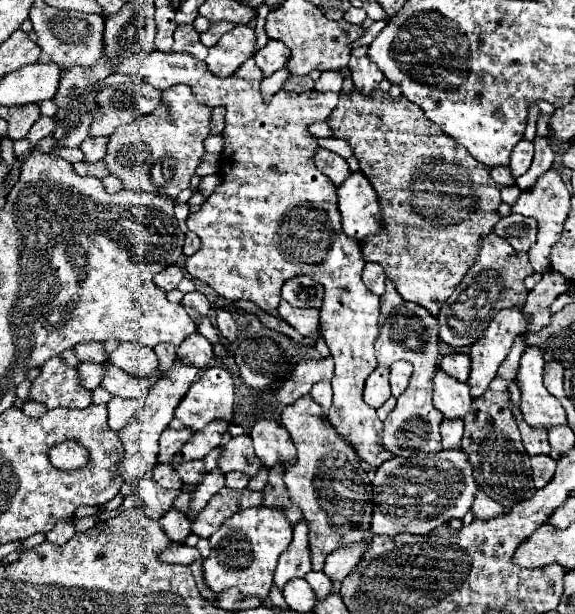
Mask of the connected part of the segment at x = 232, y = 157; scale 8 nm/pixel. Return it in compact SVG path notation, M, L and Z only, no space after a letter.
M153 50L151 54L125 58L115 64L115 72L119 74L143 74L145 80L155 88L169 88L173 84L187 84L199 102L209 108L225 106L225 148L221 154L221 176L223 184L215 188L209 200L201 206L199 212L189 214L187 228L193 230L201 238L201 248L187 258L187 272L209 284L219 296L237 302L249 300L255 302L265 312L275 312L281 300L281 286L295 278L297 274L309 276L321 286L325 286L323 297L323 316L319 316L319 336L327 342L327 348L335 360L333 374L333 406L329 408L329 422L339 432L343 440L353 444L357 456L371 466L381 466L393 454L385 452L379 446L379 434L383 430L383 422L377 418L375 408L367 406L363 400L363 384L367 376L377 368L375 358L375 340L379 336L379 296L371 294L363 280L363 256L361 244L355 238L349 238L341 228L341 214L335 200L335 184L315 168L311 162L311 154L315 154L315 140L309 134L307 126L317 120L329 118L333 108L337 106L339 94L323 94L317 90L309 90L303 94L279 90L271 102L263 102L259 94L259 84L263 80L259 66L253 58L249 58L231 78L215 78L209 74L205 62L195 60L183 52L161 52Z

